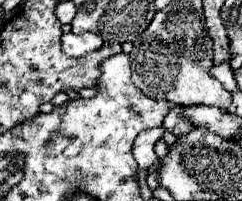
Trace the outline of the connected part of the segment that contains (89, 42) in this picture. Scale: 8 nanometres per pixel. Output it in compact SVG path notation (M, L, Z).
M69 32L69 34L61 36L61 46L63 46L63 52L67 56L79 58L79 56L85 56L85 54L95 52L97 48L101 48L103 46L103 38L95 36L91 32L85 32L85 34L79 34L79 36Z

